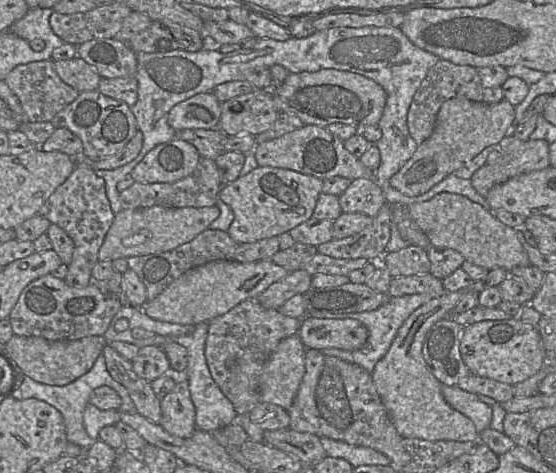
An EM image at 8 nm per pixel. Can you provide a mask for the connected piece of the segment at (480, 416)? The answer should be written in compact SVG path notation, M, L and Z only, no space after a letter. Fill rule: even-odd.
M441 385L441 393L446 402L455 410L468 417L480 434L491 423L493 410L481 402L477 394L467 392L456 386Z

